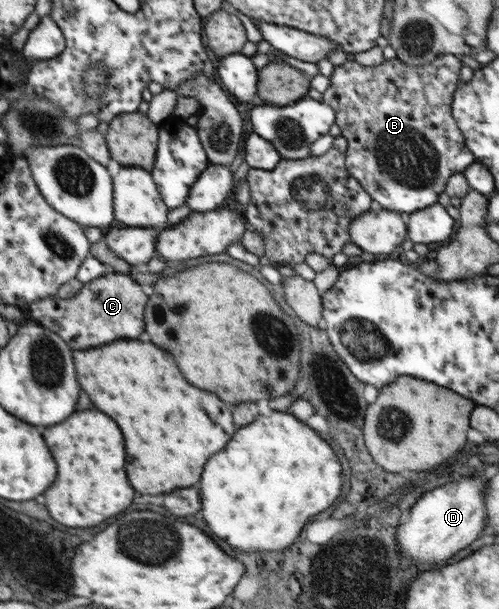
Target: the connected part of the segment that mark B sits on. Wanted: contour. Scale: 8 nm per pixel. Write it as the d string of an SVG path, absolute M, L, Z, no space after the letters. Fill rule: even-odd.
M441 55L420 66L406 64L395 57L376 66L346 61L334 67L329 78L330 87L322 94L322 102L335 110L336 126L340 127L341 135L348 142L345 153L348 172L360 182L376 207L400 212L407 217L414 211L438 203L440 195L445 192L448 177L464 172L475 162L451 111L459 86L459 68L463 66L457 57Z

